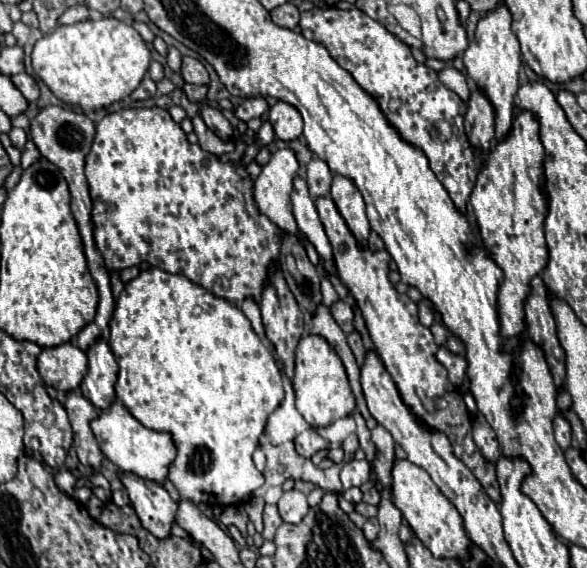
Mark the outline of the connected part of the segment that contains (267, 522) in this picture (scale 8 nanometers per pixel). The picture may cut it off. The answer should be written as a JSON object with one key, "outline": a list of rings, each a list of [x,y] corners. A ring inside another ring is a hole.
{"outline":[[[266,505],[264,507],[264,531],[262,537],[264,539],[274,539],[276,529],[282,525],[282,517],[278,515],[278,507],[276,505]]]}

